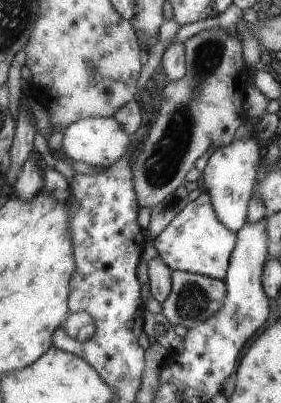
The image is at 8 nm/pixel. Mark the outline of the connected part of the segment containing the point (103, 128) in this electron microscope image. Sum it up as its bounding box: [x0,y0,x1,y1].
[62,117,130,168]

